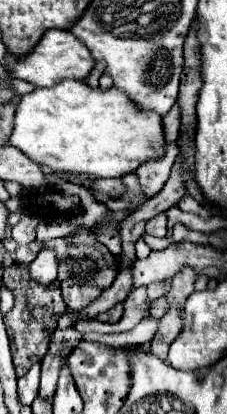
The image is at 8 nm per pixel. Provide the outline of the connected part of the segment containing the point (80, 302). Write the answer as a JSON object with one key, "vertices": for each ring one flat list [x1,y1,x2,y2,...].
{"vertices":[[80,229,68,237,52,239,44,243,42,249,52,249,58,259,58,281,62,285,62,297,68,309,82,309,88,307,94,299,100,297,104,289,108,289,116,275,118,275,118,263,116,255,108,251,106,245,98,241,96,229]]}

